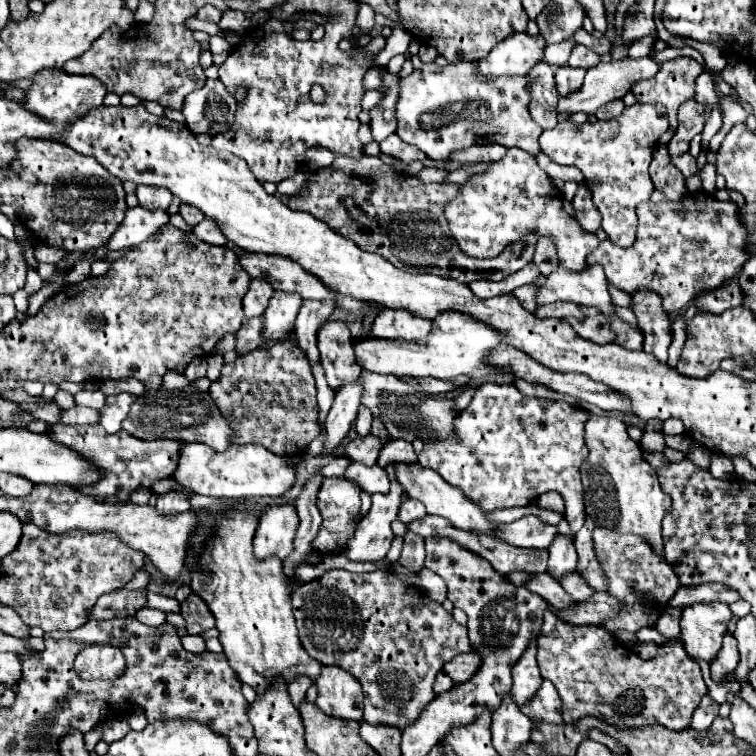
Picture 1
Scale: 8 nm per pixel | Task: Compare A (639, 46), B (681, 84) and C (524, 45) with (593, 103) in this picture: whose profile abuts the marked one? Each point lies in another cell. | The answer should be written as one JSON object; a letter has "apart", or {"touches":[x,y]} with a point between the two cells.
{"A":{"touches":[637,57]},"B":{"touches":[647,79]},"C":"apart"}

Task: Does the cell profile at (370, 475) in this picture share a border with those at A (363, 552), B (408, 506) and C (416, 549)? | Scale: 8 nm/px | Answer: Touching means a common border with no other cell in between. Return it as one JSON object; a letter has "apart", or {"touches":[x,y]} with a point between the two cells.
{"A":{"touches":[389,484]},"B":"apart","C":"apart"}

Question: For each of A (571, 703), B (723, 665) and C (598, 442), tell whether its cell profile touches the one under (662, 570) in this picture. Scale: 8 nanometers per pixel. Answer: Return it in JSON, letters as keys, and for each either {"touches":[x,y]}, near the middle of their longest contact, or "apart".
{"A":{"touches":[607,629]},"B":"apart","C":{"touches":[633,534]}}

